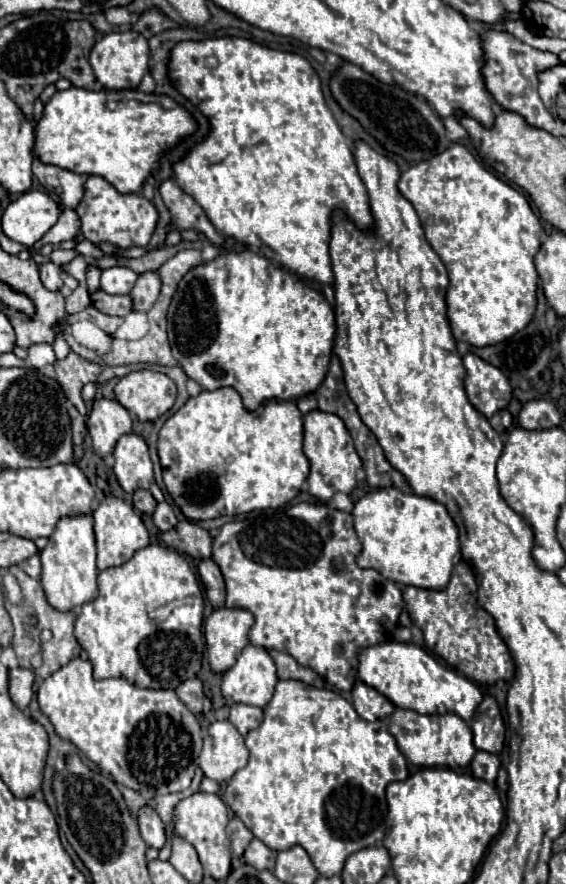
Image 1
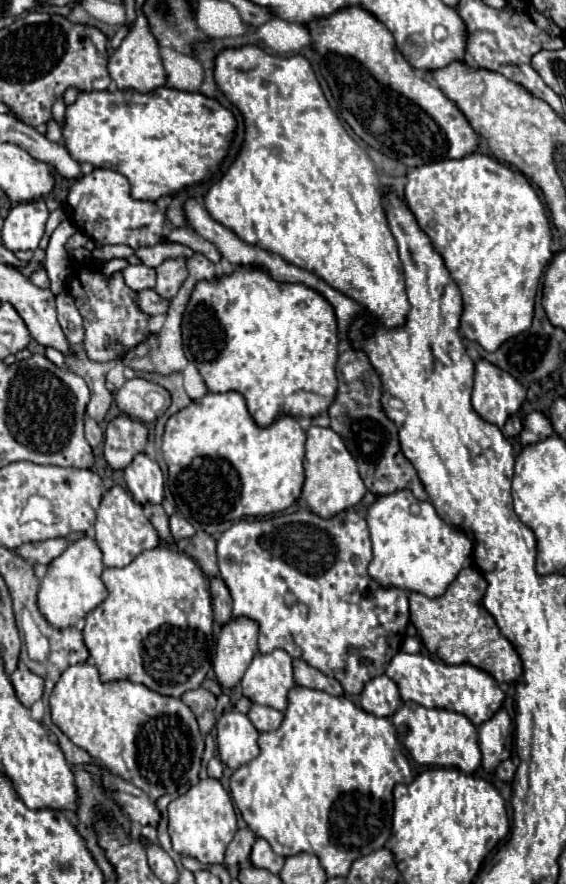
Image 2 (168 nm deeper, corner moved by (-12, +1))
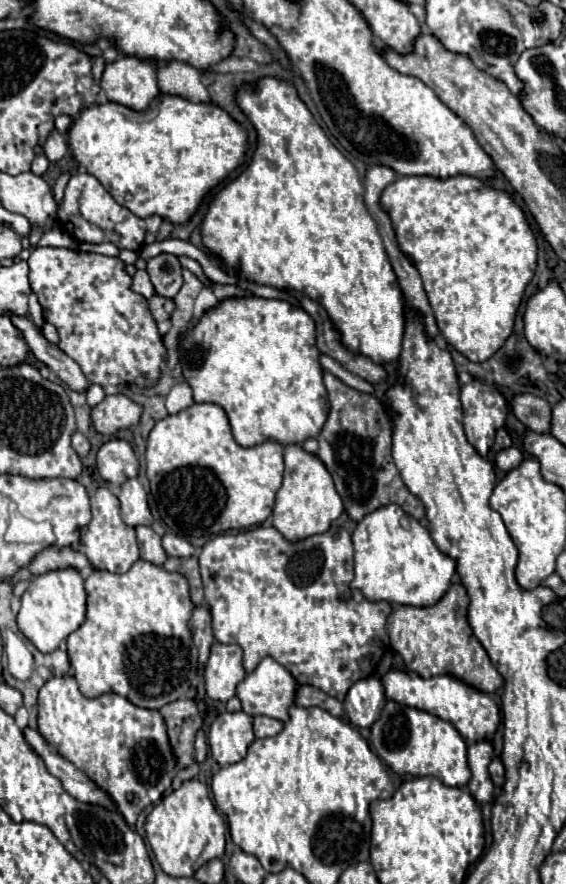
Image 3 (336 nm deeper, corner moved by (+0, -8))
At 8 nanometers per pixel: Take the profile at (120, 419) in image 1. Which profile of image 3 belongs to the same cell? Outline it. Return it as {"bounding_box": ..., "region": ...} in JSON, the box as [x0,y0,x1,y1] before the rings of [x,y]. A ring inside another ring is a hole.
{"bounding_box":[96,438,138,484],"region":[[[110,438],[102,444],[96,458],[98,474],[110,482],[110,484],[122,484],[122,480],[128,480],[130,476],[138,474],[138,458],[132,450],[132,446],[126,440]]]}

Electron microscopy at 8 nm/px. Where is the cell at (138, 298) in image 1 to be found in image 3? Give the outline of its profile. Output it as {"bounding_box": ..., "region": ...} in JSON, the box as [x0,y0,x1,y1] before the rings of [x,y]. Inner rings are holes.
{"bounding_box":[146,254,182,298],"region":[[[158,254],[148,260],[146,270],[158,296],[174,298],[182,288],[182,266],[174,254]]]}

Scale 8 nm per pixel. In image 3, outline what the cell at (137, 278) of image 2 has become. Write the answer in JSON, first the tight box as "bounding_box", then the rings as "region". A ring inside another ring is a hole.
{"bounding_box":[132,270,154,298],"region":[[[138,270],[134,274],[134,278],[132,278],[132,290],[138,292],[138,294],[142,294],[144,298],[150,298],[154,294],[154,288],[150,284],[150,278],[148,278],[146,270]]]}

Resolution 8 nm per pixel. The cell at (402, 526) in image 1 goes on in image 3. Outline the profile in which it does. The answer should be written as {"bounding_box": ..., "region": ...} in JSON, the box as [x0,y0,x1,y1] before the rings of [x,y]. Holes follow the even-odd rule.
{"bounding_box":[350,504,456,606],"region":[[[388,504],[366,514],[352,534],[352,544],[356,574],[350,588],[360,590],[366,600],[430,606],[444,596],[456,570],[456,562],[438,550],[426,526],[406,514],[398,504]]]}

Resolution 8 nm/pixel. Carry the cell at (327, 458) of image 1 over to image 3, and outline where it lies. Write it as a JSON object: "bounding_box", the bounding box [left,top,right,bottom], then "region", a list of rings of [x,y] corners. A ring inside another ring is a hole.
{"bounding_box":[272,444,344,542],"region":[[[288,444],[284,448],[284,462],[284,482],[276,494],[272,514],[274,528],[278,528],[278,532],[282,532],[282,536],[286,536],[286,540],[290,542],[326,532],[330,524],[344,512],[344,504],[334,488],[332,474],[316,454],[306,452],[300,444]]]}

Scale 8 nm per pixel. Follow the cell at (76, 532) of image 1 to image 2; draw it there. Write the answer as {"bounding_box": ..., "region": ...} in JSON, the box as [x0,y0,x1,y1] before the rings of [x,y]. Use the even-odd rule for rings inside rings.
{"bounding_box":[38,537,108,629],"region":[[[84,537],[74,541],[62,555],[58,555],[46,571],[46,577],[38,589],[38,609],[42,617],[58,629],[74,627],[82,617],[86,617],[92,609],[96,609],[108,595],[100,575],[102,575],[102,551],[98,549],[94,537]]]}

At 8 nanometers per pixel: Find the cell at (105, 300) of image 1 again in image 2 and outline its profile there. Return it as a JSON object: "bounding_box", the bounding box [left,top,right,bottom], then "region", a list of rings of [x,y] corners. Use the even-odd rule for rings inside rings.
{"bounding_box":[138,289,170,315],"region":[[[144,289],[138,293],[138,305],[148,315],[166,315],[170,301],[162,299],[154,289]]]}

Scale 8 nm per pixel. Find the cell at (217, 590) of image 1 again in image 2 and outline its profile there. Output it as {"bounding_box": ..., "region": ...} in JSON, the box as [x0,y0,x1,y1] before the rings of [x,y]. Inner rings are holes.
{"bounding_box":[210,577,232,625],"region":[[[220,577],[210,579],[210,593],[212,593],[214,621],[218,621],[220,625],[228,623],[232,619],[232,597],[230,597],[230,591]]]}

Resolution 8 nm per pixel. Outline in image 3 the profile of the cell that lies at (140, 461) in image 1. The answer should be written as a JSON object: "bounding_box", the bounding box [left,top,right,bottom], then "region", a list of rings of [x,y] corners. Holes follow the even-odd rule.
{"bounding_box":[118,478,152,526],"region":[[[130,478],[120,486],[118,500],[122,504],[122,520],[128,526],[150,526],[152,514],[148,508],[148,496],[138,478]]]}

